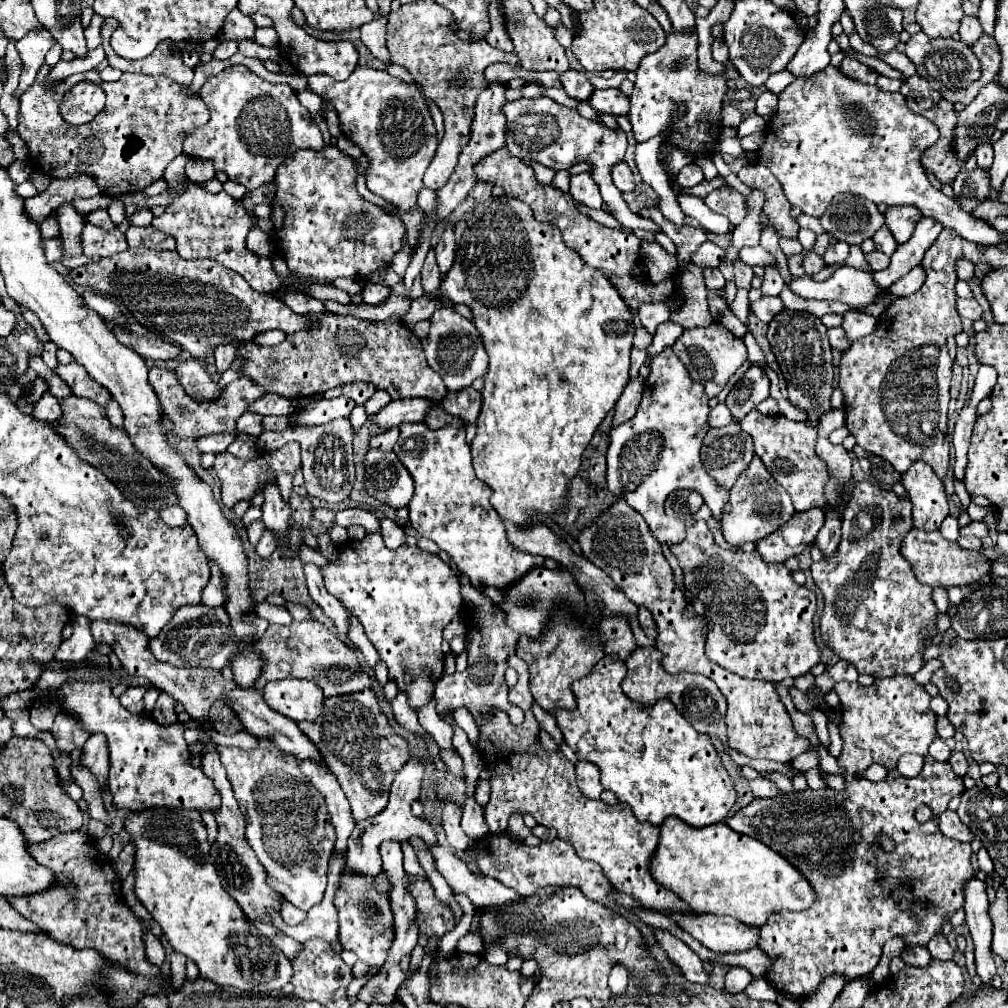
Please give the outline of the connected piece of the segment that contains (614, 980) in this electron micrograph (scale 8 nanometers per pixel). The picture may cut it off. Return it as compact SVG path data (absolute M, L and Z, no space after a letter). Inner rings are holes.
M614 965L612 973L610 973L610 989L614 995L624 995L628 987L628 975L626 969L622 965Z

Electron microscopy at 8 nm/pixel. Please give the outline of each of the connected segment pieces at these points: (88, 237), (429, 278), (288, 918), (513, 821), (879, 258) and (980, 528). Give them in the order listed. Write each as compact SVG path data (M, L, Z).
M86 223L80 237L82 237L82 253L88 255L90 259L112 257L126 249L126 237L120 229L104 231L98 229L96 225Z
M430 247L428 255L426 255L426 261L424 261L424 267L422 267L422 287L424 287L424 293L432 293L434 289L438 289L438 281L440 281L440 269L436 265L436 255L434 255L434 249Z
M282 900L280 903L280 907L280 915L283 921L288 926L295 926L301 923L304 920L304 917L306 916L306 912L296 908L287 900Z
M512 813L510 821L508 821L508 831L510 831L510 833L514 833L516 837L520 837L520 839L524 839L524 837L528 837L528 835L532 833L530 828L524 825L522 815L518 815L518 813Z
M872 251L866 255L866 261L870 265L870 269L876 273L876 271L882 271L890 265L890 257L886 257L882 251Z
M978 521L978 523L972 523L970 527L964 527L960 533L962 535L974 535L974 537L984 539L988 535L988 525L984 521Z

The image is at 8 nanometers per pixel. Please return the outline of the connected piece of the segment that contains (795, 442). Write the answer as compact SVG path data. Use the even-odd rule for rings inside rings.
M756 409L750 411L740 427L750 433L754 441L754 451L772 473L772 477L790 493L796 511L808 511L812 507L824 507L824 485L826 485L826 465L814 453L816 429L810 423L796 423L784 415L762 415Z

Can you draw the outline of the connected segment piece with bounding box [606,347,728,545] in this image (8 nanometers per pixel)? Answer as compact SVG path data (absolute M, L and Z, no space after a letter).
M666 347L650 361L650 377L644 381L642 401L638 413L610 431L610 445L606 453L606 485L616 497L624 497L650 527L654 539L664 545L680 543L686 537L686 528L678 518L666 517L664 501L674 489L696 489L706 505L712 509L714 519L722 520L728 491L718 489L718 483L702 469L700 447L706 435L708 397L696 381L690 379L682 361Z

